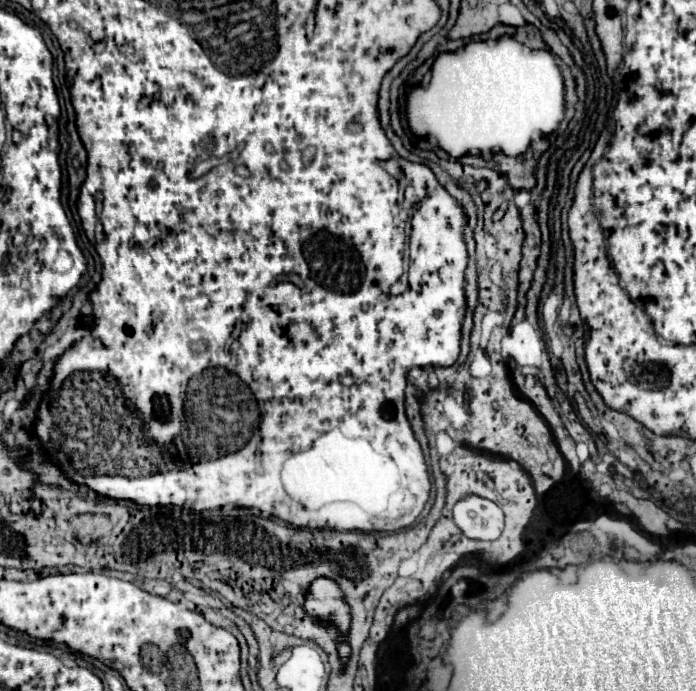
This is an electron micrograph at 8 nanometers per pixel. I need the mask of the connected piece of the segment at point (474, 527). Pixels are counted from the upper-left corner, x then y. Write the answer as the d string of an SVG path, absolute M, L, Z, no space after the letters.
M468 494L454 504L454 522L468 538L496 540L504 528L504 514L496 502Z

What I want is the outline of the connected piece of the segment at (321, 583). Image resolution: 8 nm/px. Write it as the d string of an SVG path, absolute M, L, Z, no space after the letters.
M318 576L304 594L304 610L322 626L334 626L342 636L348 634L352 614L338 582Z

